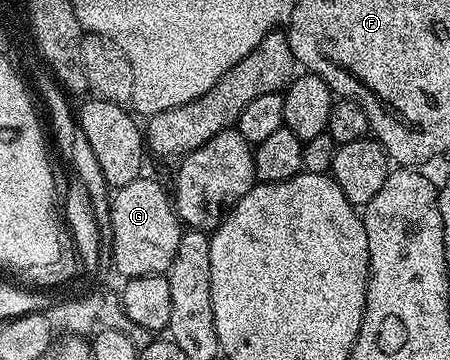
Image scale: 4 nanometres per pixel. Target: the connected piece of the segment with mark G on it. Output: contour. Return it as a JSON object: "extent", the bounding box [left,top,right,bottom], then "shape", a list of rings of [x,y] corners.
{"extent":[110,177,185,279],"shape":[[[140,177],[129,181],[129,185],[114,188],[110,196],[113,247],[112,261],[114,270],[127,279],[136,279],[142,275],[161,275],[173,265],[173,257],[177,257],[177,245],[181,242],[185,227],[179,222],[172,196],[155,179]]]}

